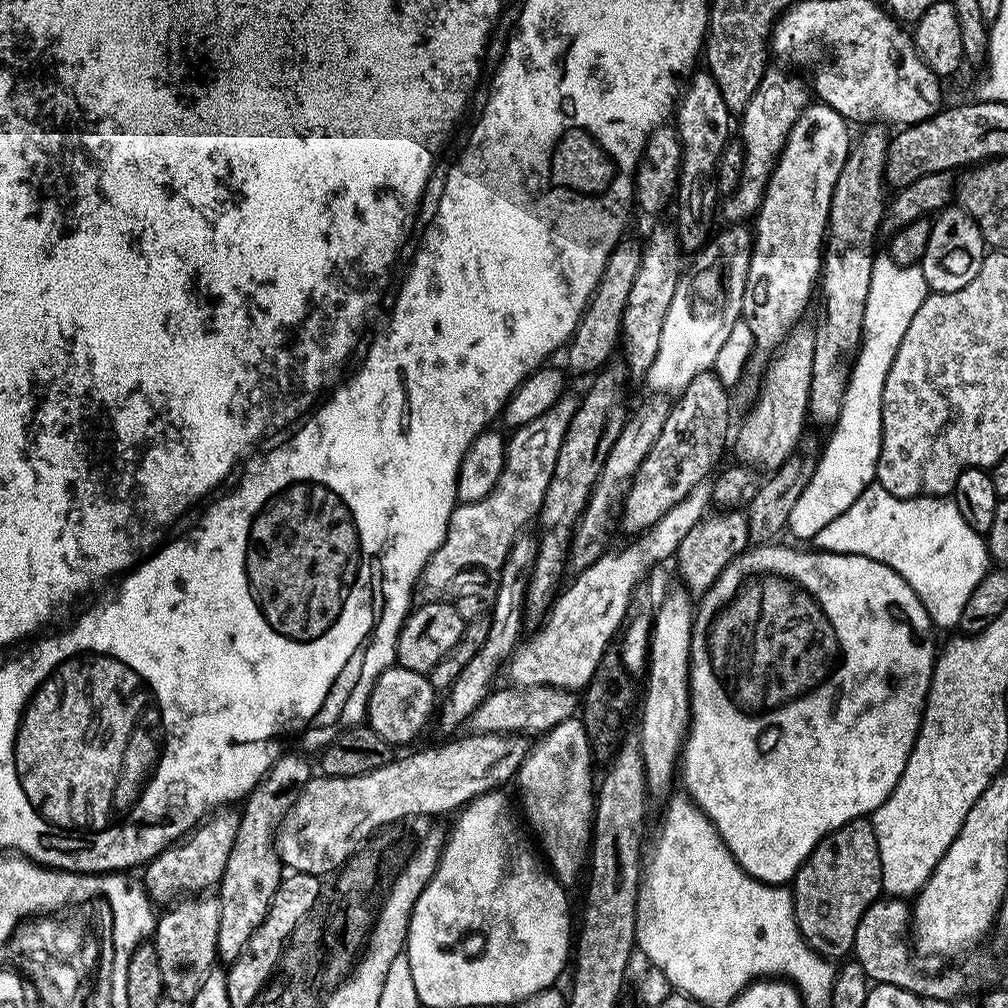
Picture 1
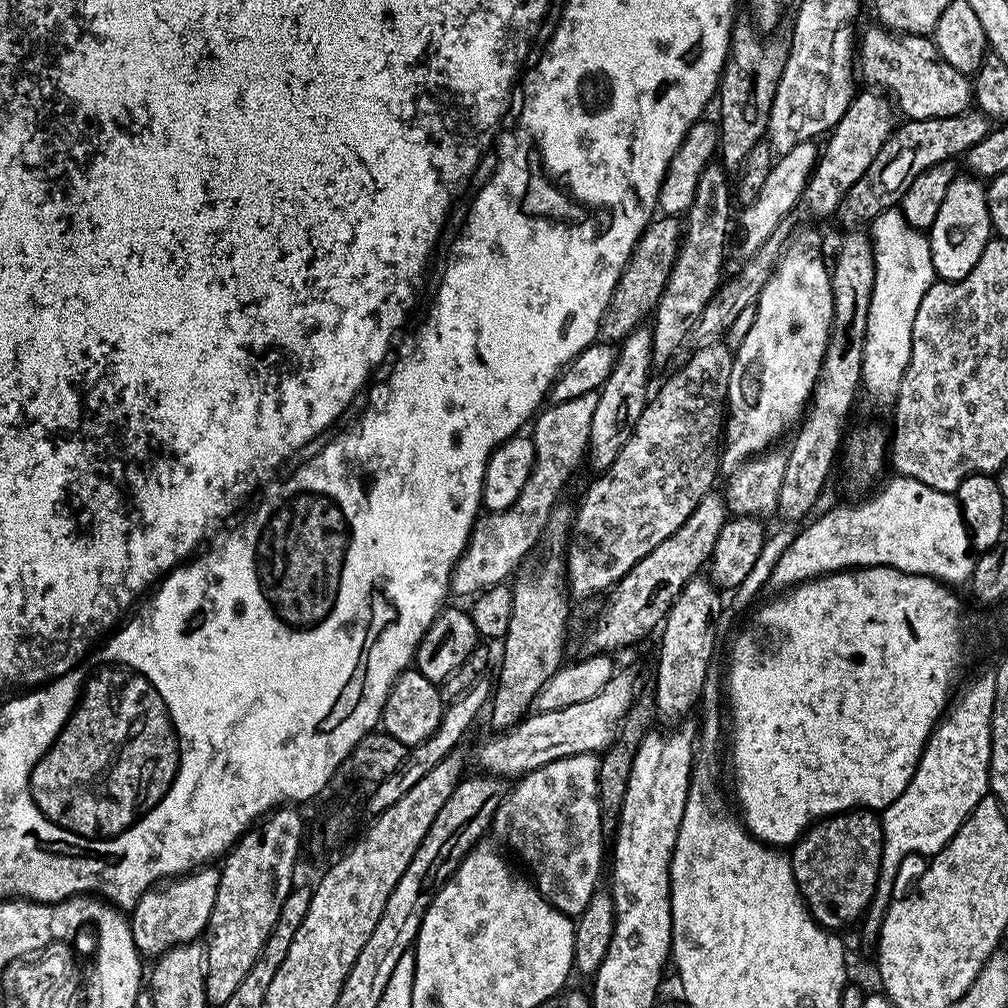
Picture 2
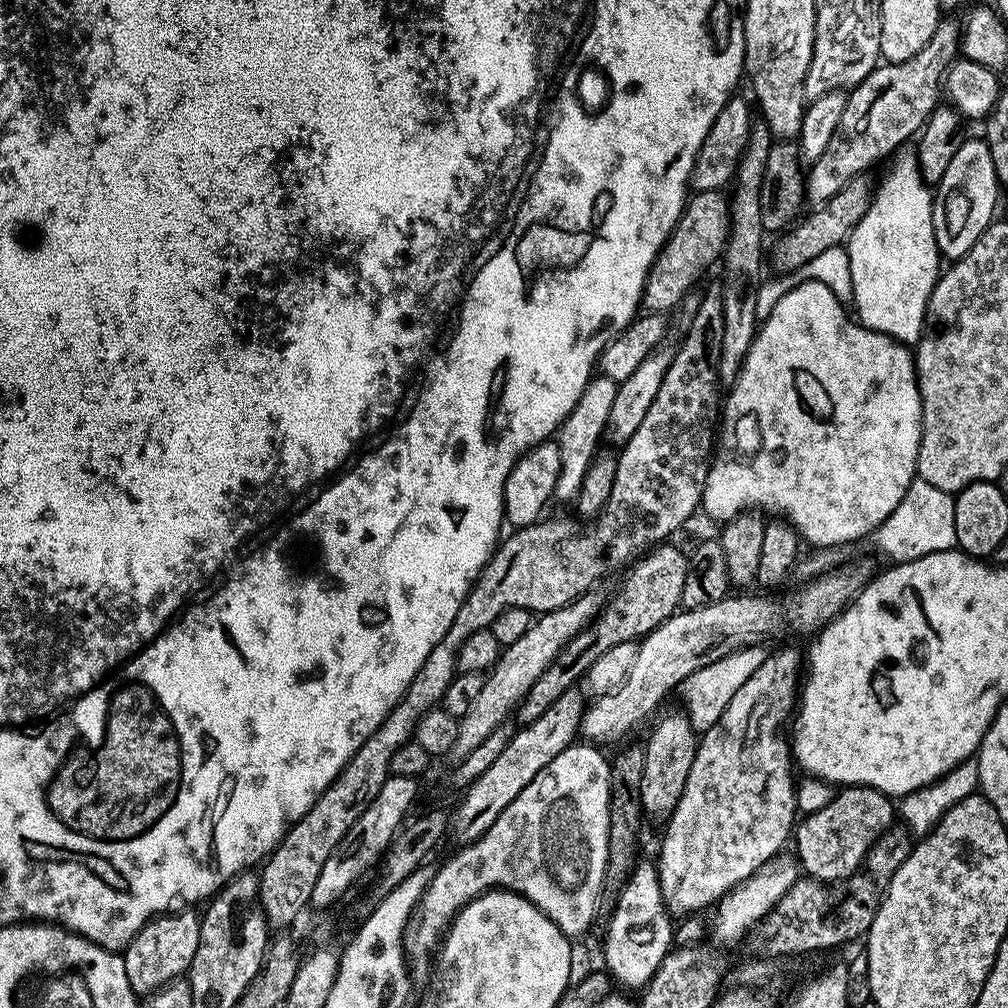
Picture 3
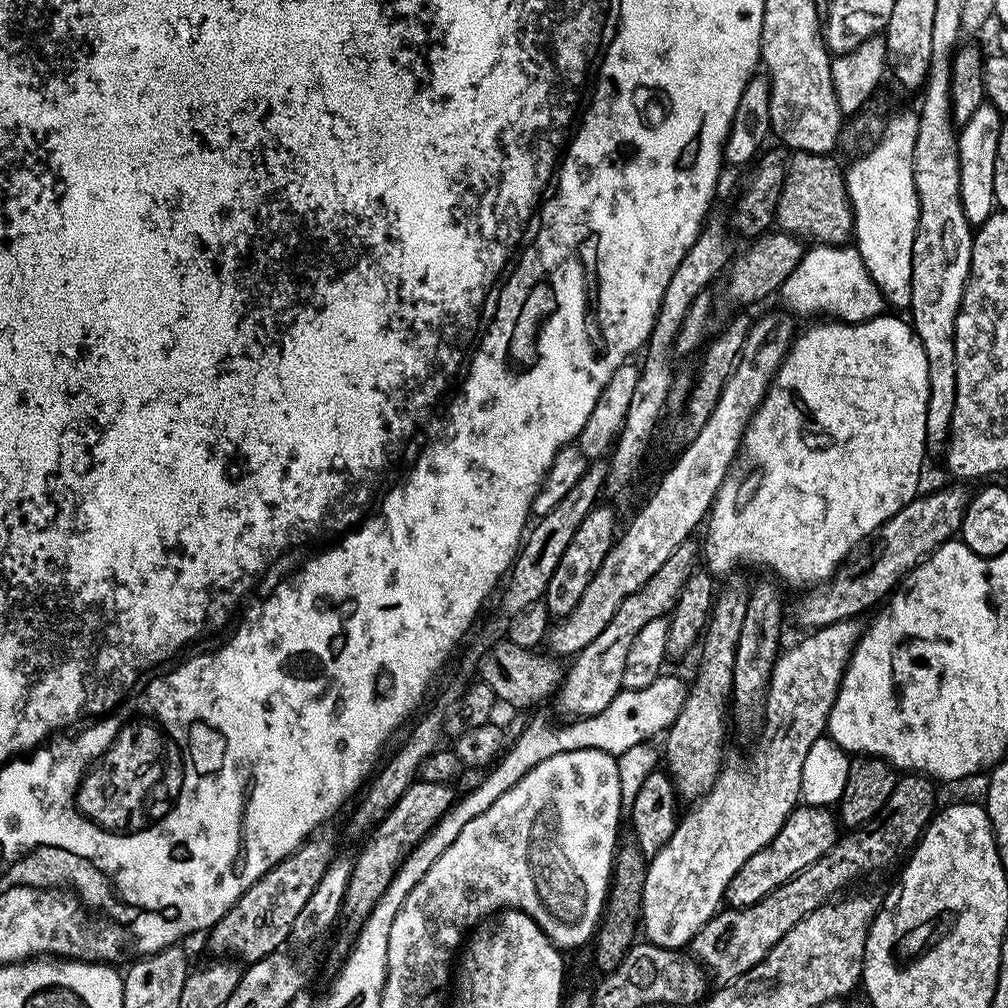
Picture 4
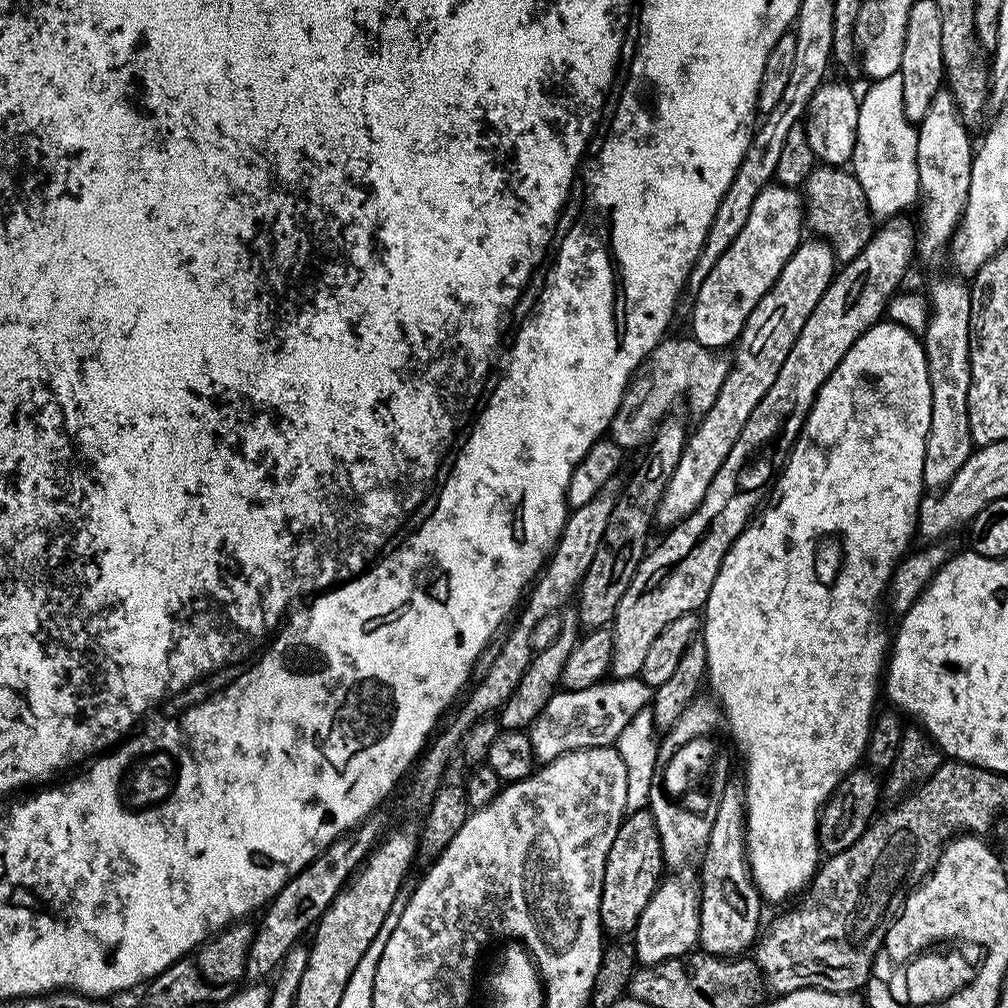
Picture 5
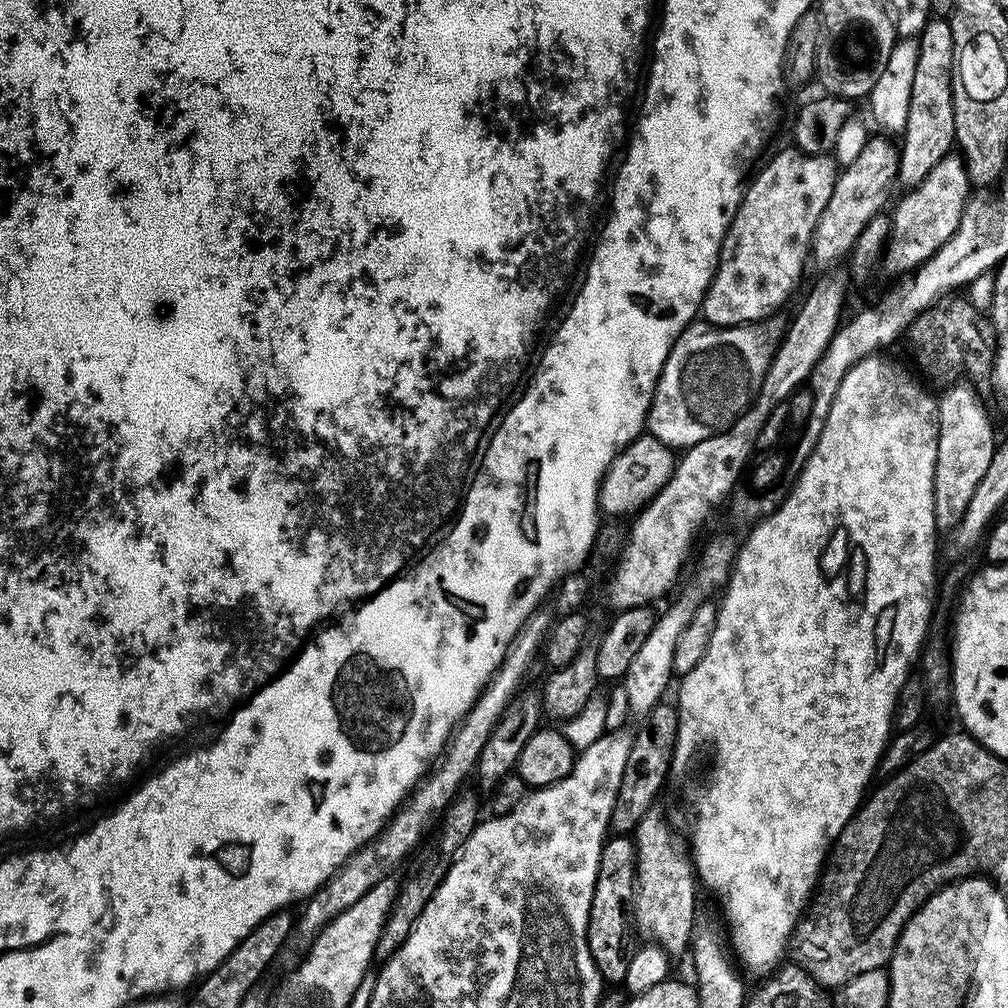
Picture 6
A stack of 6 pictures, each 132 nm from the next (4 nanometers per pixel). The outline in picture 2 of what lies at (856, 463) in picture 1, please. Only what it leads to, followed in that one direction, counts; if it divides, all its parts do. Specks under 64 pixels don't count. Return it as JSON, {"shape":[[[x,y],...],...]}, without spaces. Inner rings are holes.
{"shape":[[[899,210],[883,212],[871,221],[870,239],[876,269],[874,290],[870,294],[870,308],[866,314],[860,379],[863,391],[872,395],[874,403],[891,405],[910,362],[914,314],[918,314],[918,306],[922,306],[922,298],[937,275],[927,235],[919,228],[911,228]]]}

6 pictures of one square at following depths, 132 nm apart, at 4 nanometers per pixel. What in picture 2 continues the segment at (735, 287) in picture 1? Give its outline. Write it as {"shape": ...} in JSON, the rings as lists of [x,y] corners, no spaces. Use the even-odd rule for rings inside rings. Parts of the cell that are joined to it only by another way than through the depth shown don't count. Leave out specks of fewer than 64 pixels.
{"shape":[[[811,140],[802,142],[798,146],[794,146],[794,150],[781,153],[773,163],[772,168],[766,174],[766,182],[762,186],[762,190],[756,195],[755,200],[743,209],[744,213],[739,213],[738,224],[740,220],[740,246],[743,250],[743,255],[749,256],[756,252],[766,241],[768,236],[778,227],[781,227],[782,222],[786,221],[788,215],[804,199],[804,188],[808,184],[809,178],[812,176],[813,167],[818,159],[817,145]]]}

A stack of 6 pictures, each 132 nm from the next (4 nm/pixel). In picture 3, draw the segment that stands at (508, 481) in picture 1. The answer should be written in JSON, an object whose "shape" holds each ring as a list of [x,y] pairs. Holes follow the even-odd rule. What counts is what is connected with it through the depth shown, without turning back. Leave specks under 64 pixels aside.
{"shape":[[[603,374],[593,375],[588,381],[586,390],[582,390],[582,398],[570,410],[570,414],[560,423],[560,427],[554,437],[558,446],[558,454],[562,454],[562,470],[556,483],[555,499],[575,501],[576,492],[582,486],[582,478],[586,478],[586,470],[596,457],[598,449],[604,440],[604,427],[610,418],[610,410],[614,407],[614,394],[617,381]]]}

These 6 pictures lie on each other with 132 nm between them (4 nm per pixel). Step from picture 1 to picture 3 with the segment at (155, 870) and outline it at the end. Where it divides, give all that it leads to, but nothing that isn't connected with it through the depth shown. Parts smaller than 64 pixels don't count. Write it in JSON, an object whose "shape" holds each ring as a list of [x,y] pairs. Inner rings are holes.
{"shape":[[[176,910],[171,914],[157,916],[146,926],[142,926],[140,933],[124,949],[122,955],[126,966],[126,978],[130,978],[130,986],[137,997],[151,996],[153,992],[167,986],[170,981],[181,979],[187,973],[188,968],[194,962],[194,953],[198,951],[198,938],[200,937],[200,916],[192,912],[195,911]]]}

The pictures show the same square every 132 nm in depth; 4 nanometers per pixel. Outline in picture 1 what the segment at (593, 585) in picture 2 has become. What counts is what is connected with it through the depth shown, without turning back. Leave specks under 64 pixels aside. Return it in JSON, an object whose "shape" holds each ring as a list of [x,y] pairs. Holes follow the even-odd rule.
{"shape":[[[709,370],[698,374],[684,392],[675,397],[661,434],[638,466],[625,495],[618,515],[620,528],[622,526],[631,534],[639,534],[654,526],[666,510],[682,502],[694,486],[705,483],[713,475],[712,467],[719,462],[724,447],[730,444],[728,394],[729,389],[714,371]]]}

